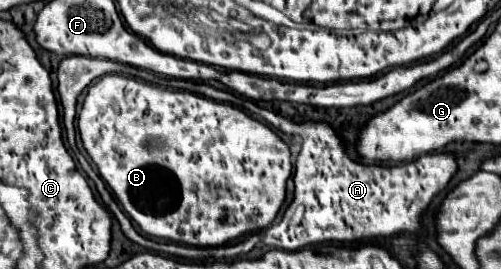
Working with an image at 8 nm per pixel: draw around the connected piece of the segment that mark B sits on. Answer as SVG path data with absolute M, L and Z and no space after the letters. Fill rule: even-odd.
M104 75L96 83L90 85L90 89L86 93L86 99L84 99L84 105L82 105L82 111L80 111L80 117L78 117L78 131L80 131L80 139L82 139L82 145L84 145L86 153L90 155L94 165L98 167L100 177L106 181L110 191L116 195L116 199L120 201L120 205L124 207L128 217L146 235L156 237L156 239L174 241L174 243L180 243L180 245L220 247L220 245L226 245L232 239L238 239L238 237L244 237L248 233L256 233L256 231L268 227L274 221L276 213L280 211L280 207L284 203L286 181L292 175L288 145L266 123L252 119L248 113L244 113L242 109L238 109L234 105L212 101L212 99L206 99L202 95L188 93L188 91L160 89L160 87L148 85L144 81L130 79L130 77L124 77L124 75Z

